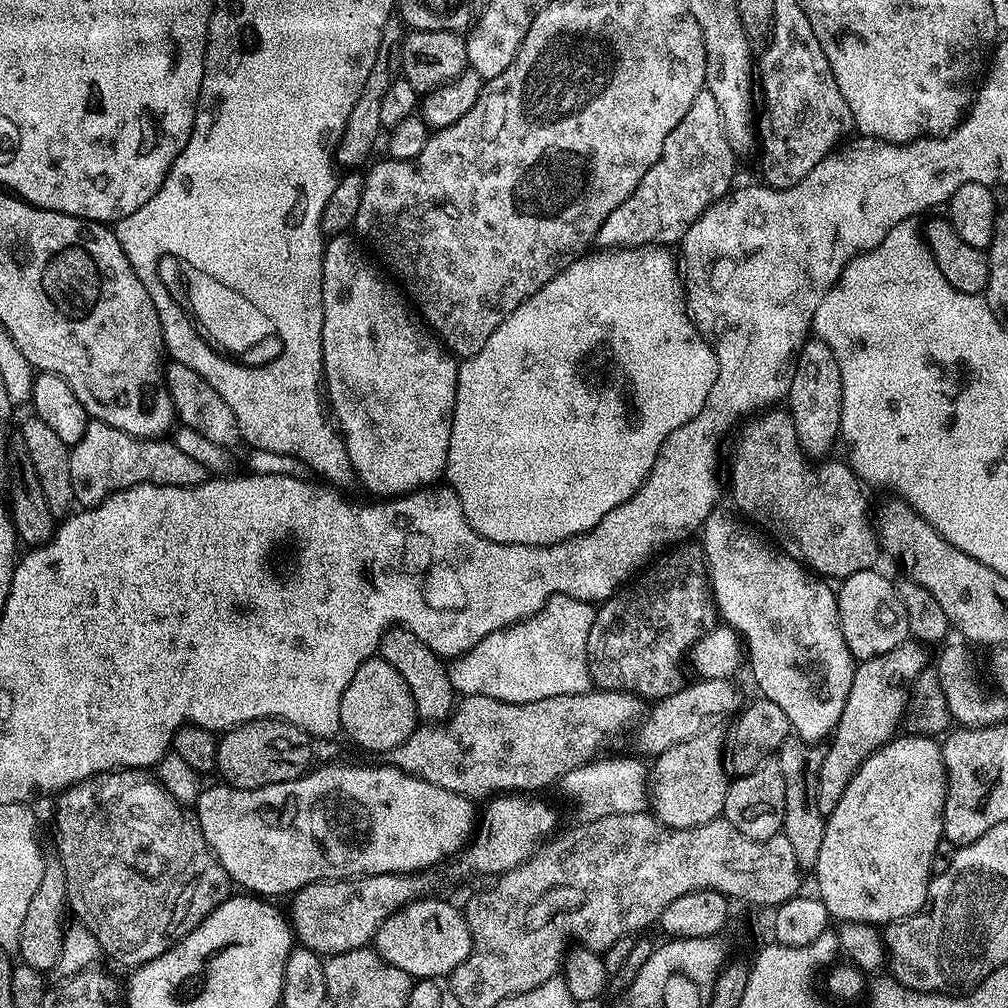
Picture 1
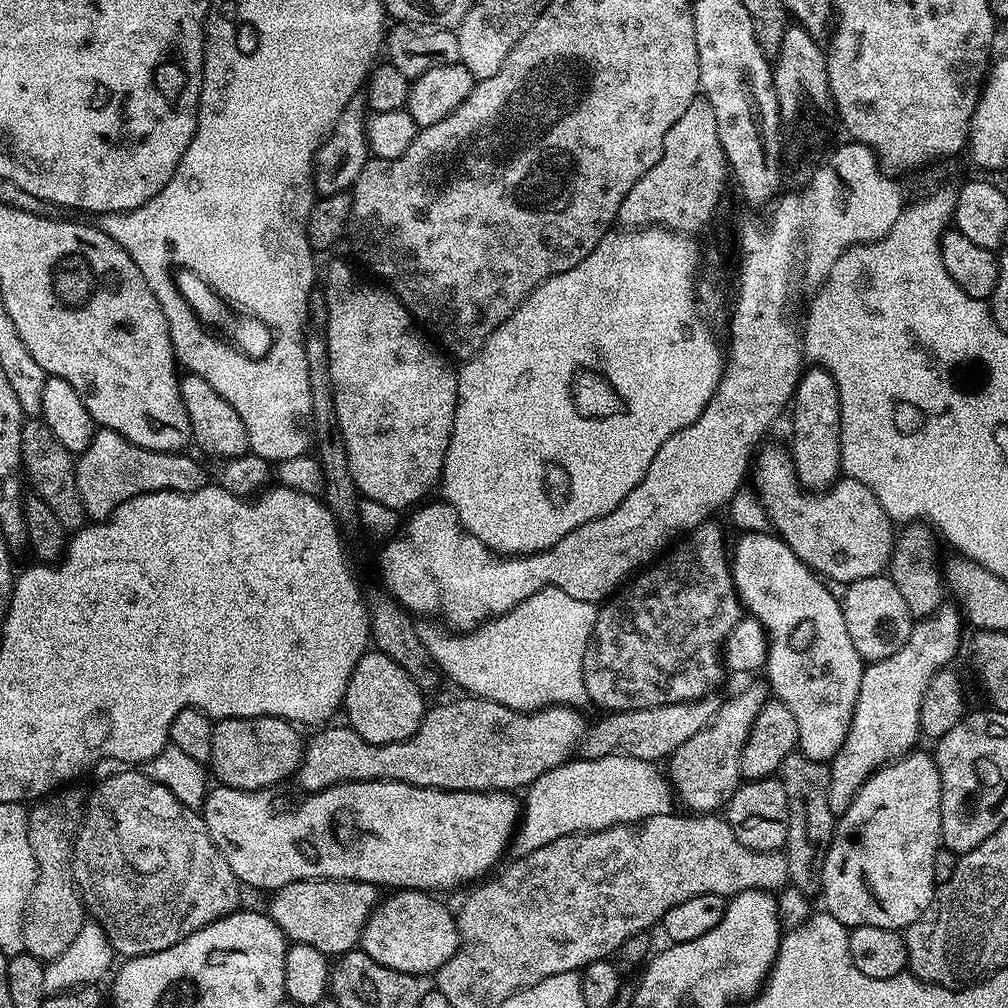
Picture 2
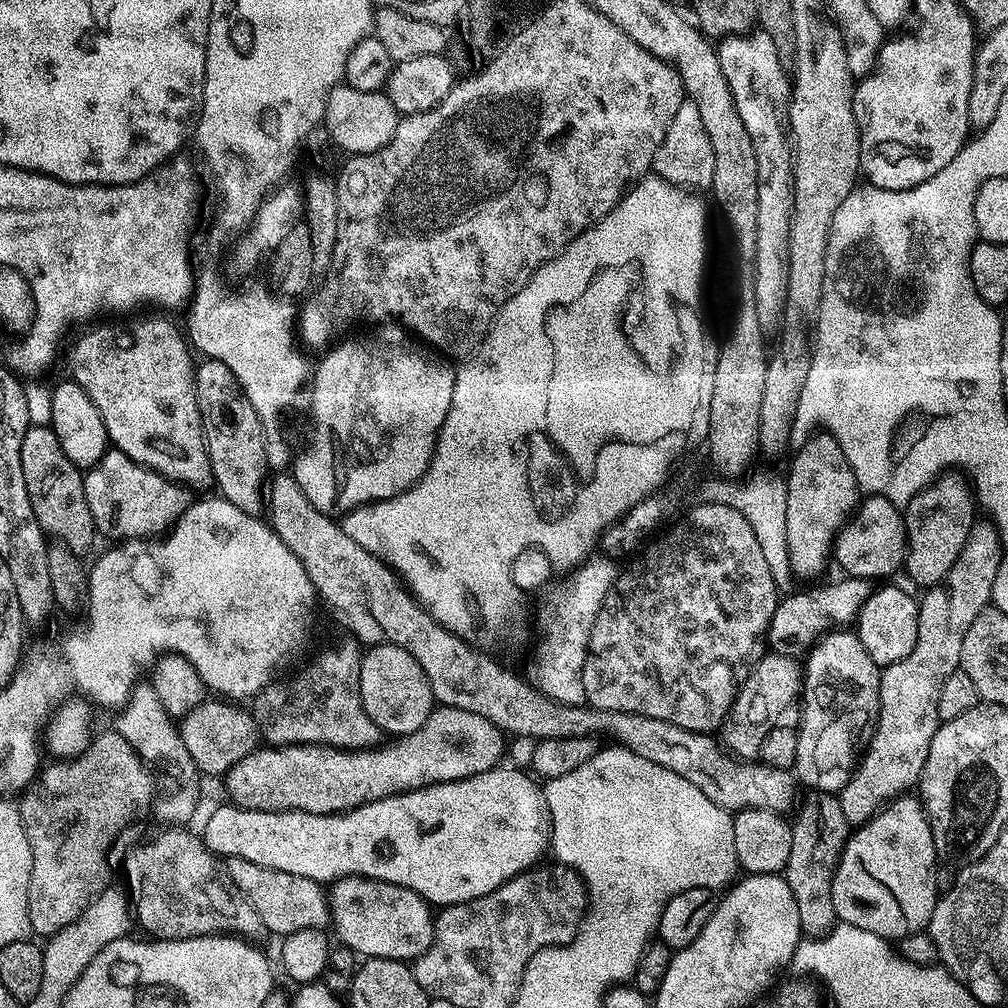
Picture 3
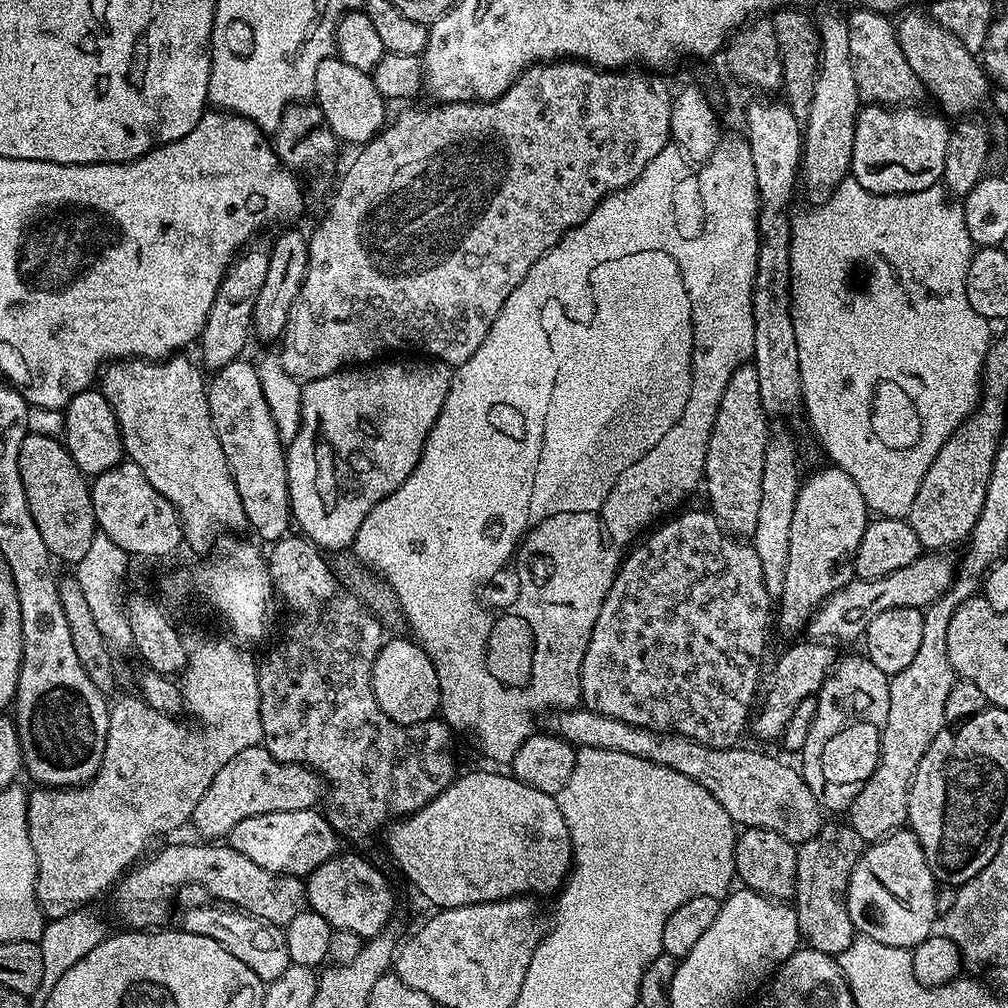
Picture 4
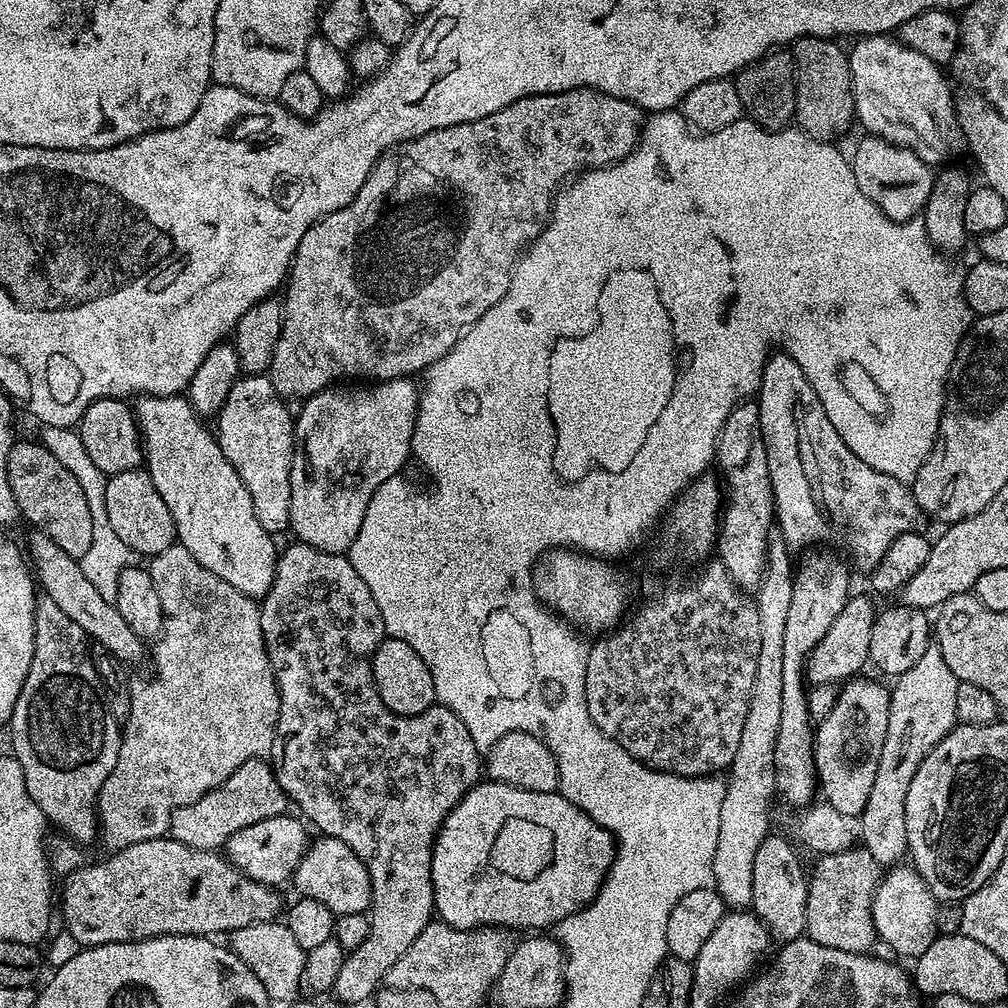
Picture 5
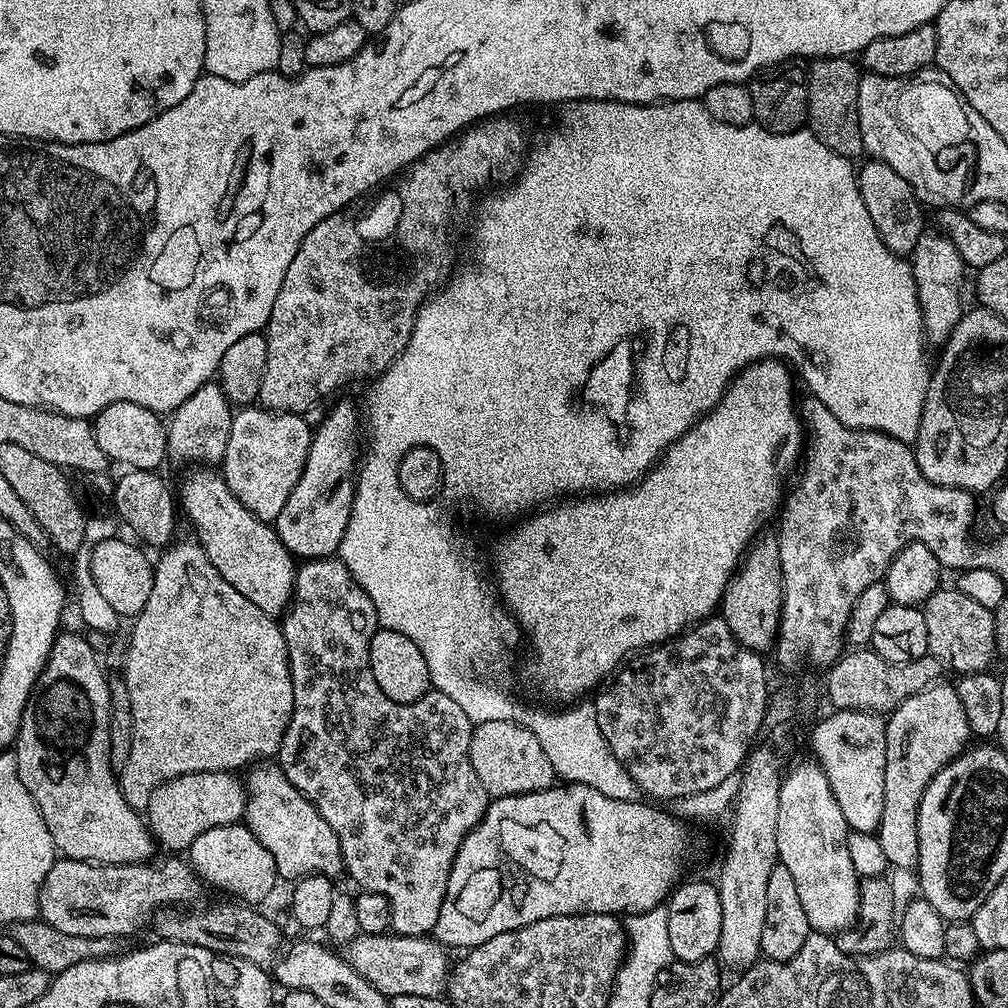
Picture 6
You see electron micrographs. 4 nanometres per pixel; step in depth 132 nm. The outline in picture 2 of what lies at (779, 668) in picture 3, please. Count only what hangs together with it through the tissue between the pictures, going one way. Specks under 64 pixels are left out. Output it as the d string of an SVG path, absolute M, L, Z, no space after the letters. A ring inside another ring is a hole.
M767 683L748 684L741 692L736 692L678 750L674 750L666 764L666 772L675 795L689 804L696 814L712 814L723 809L730 797L742 783L740 774L740 755L746 746L746 738L754 726L754 718L762 710L762 706L770 699L770 688Z

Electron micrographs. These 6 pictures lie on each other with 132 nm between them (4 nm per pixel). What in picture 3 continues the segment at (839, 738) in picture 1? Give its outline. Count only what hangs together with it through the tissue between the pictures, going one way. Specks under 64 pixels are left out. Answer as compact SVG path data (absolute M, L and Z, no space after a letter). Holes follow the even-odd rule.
M973 524L962 554L954 558L954 566L950 566L950 574L946 574L944 581L919 597L918 638L914 650L881 671L880 710L870 732L872 741L868 749L866 744L852 777L838 793L842 814L846 814L849 826L864 824L888 801L911 793L919 785L926 754L930 754L930 742L942 723L938 714L942 682L960 668L966 630L970 630L974 618L989 607L994 574L998 574L1002 545L995 531L982 524Z

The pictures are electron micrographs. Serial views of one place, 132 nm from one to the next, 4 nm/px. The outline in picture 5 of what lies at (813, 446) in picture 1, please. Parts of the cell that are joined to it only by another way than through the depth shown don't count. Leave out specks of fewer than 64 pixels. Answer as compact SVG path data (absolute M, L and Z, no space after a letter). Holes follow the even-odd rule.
M808 550L794 568L792 585L794 595L790 602L790 610L786 613L786 631L784 644L782 646L782 718L778 721L778 742L774 746L774 766L776 767L776 791L782 794L788 804L800 804L807 806L813 803L812 796L818 789L818 773L816 771L816 753L814 751L814 721L808 712L808 690L806 683L806 669L808 656L822 642L826 630L834 623L834 618L842 614L842 606L846 606L850 589L848 589L848 568L850 564L847 559L835 556L832 552L816 552L820 550Z

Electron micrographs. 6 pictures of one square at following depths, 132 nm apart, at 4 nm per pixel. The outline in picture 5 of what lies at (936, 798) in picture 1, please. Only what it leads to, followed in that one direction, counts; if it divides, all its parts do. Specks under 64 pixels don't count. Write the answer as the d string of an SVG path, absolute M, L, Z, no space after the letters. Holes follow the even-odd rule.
M892 866L883 873L876 888L872 903L872 917L876 934L881 945L889 944L900 956L915 958L929 948L937 938L936 895L926 886L926 882L911 866Z

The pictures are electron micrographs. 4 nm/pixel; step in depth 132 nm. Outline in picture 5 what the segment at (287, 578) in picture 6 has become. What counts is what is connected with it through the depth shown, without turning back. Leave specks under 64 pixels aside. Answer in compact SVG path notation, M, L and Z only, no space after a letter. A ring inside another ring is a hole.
M183 395L140 396L136 402L143 463L162 502L166 502L166 510L174 518L177 541L210 574L218 574L234 590L253 598L264 597L274 582L278 547L272 541L273 533L262 530L258 518L254 518L250 490L246 490L238 470L222 454L222 446L209 425L204 425L207 423Z

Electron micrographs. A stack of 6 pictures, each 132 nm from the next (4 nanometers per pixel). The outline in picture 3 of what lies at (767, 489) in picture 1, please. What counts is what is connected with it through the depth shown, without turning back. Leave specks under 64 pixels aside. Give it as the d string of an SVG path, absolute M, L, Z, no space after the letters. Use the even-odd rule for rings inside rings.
M868 494L857 503L852 515L848 517L848 523L835 533L834 560L840 563L844 571L841 573L859 576L861 580L869 582L880 582L876 580L892 576L903 569L907 547L901 509L894 507L886 498Z

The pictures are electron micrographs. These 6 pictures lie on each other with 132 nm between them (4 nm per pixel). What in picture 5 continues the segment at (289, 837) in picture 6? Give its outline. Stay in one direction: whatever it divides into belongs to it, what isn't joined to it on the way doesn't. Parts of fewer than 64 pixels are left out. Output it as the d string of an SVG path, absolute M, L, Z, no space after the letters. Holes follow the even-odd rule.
M320 834L309 843L296 868L295 884L300 896L309 896L322 902L335 917L367 913L372 907L372 887L366 866L360 861L358 854L354 854L350 846L346 846L346 842L333 836Z

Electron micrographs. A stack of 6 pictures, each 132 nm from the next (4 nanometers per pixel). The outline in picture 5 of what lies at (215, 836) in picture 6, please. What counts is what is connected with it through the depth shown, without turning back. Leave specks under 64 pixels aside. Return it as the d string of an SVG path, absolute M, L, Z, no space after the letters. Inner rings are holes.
M285 814L266 818L262 822L254 822L254 826L246 826L238 830L238 834L231 836L226 845L228 861L239 872L254 878L254 882L259 884L281 886L280 884L286 883L287 880L289 883L295 877L296 868L310 843L309 829L305 821L293 816Z

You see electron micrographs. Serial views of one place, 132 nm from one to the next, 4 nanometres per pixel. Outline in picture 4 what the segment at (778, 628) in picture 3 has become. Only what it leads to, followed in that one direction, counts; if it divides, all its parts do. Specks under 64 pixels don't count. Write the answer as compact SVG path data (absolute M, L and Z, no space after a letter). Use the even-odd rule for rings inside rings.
M921 554L914 562L910 562L910 566L902 566L902 570L894 570L894 574L886 574L882 578L873 580L854 578L820 603L820 609L808 621L807 635L817 642L859 641L872 619L882 614L882 610L927 608L952 585L954 560L948 556L951 555Z

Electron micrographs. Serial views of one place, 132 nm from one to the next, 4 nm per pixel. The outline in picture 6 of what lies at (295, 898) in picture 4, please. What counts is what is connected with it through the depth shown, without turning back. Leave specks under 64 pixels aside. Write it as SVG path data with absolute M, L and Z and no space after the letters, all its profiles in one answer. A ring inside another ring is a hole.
M168 854L165 857L165 860L156 858L143 864L89 864L86 860L57 859L56 863L50 866L50 874L46 874L42 882L39 919L54 926L54 930L78 934L82 938L123 938L134 935L139 928L144 928L147 924L149 927L150 917L165 906L195 905L195 900L200 896L200 888L202 889L200 877L187 859L176 854Z

